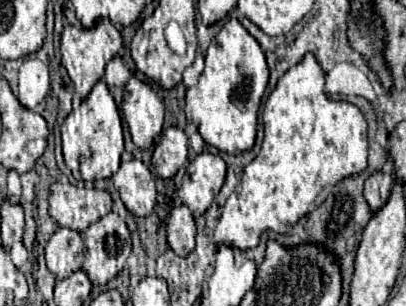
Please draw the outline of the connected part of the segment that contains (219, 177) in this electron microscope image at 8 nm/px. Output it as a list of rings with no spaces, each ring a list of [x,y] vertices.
[[[209,152],[199,154],[195,160],[189,162],[183,186],[179,188],[179,198],[183,204],[199,218],[213,202],[215,194],[219,194],[225,182],[225,162]]]

